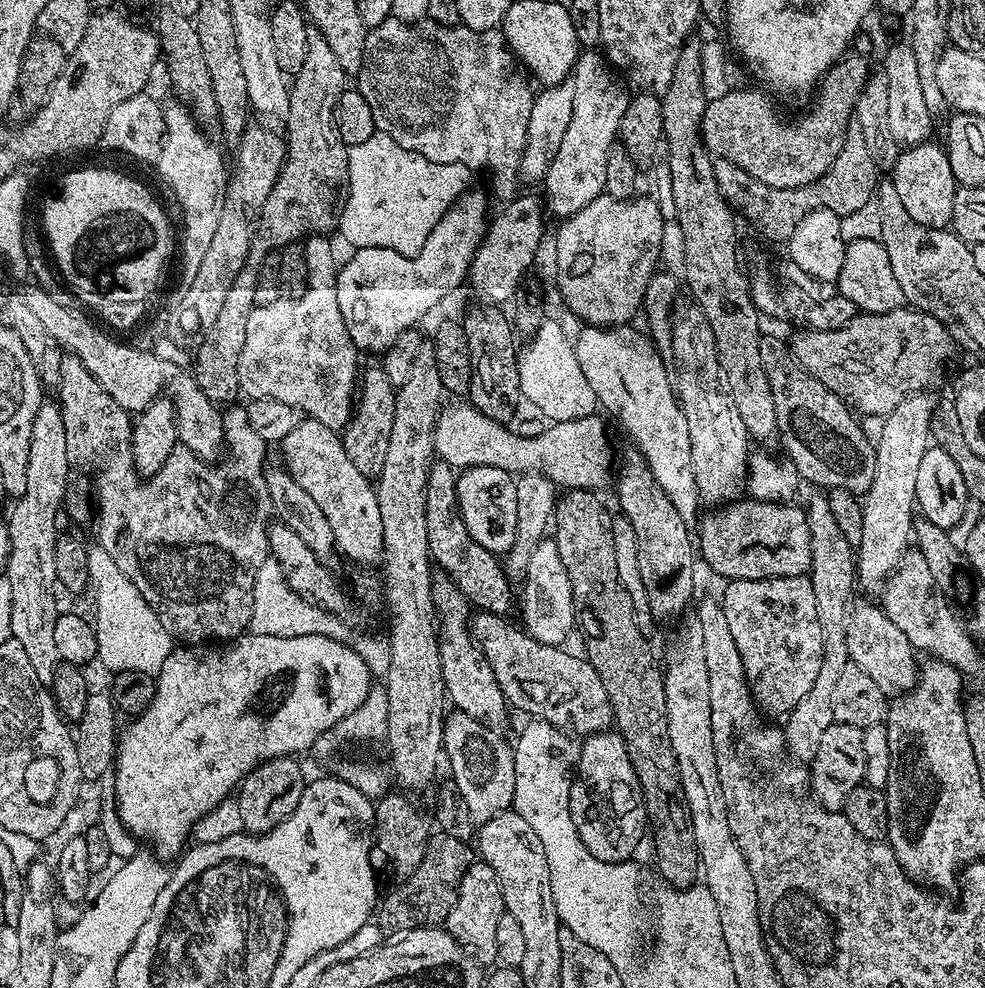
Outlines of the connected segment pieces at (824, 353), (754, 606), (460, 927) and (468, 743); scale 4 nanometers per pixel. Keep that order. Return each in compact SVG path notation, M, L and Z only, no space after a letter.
M901 306L889 312L858 314L838 330L801 331L801 336L791 341L790 351L796 357L797 364L847 401L857 413L865 412L868 416L883 418L891 414L894 406L898 406L907 396L913 392L923 392L932 386L928 384L936 384L943 378L944 363L952 356L952 336L944 328L947 328L945 321L937 316L929 316L911 306Z
M807 575L766 577L761 580L733 579L727 586L729 588L722 595L722 603L730 634L734 634L738 654L742 654L742 666L748 679L748 689L752 691L752 699L765 717L787 717L794 706L798 706L798 702L806 698L806 693L810 691L810 686L814 686L814 678L818 678L818 670L822 666L824 639L822 626L818 626L818 605L814 602L811 579Z
M473 862L462 874L462 882L458 886L458 898L454 902L454 910L450 910L446 921L446 930L464 948L465 952L481 966L497 963L496 944L498 918L504 913L502 886L498 886L498 874L490 870L483 862Z
M453 711L444 721L444 743L442 745L443 755L446 757L446 764L452 767L451 779L455 780L458 790L462 794L462 802L466 802L466 810L470 814L473 825L479 826L490 822L499 812L507 812L512 808L514 798L514 751L513 745L508 744L499 736L499 731L493 730L481 720L470 718L465 712Z

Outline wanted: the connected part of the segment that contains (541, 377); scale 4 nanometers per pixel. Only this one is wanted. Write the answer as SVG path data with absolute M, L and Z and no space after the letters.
M543 319L539 330L529 340L526 348L523 347L517 357L521 397L535 403L551 423L597 413L599 400L582 373L575 343L567 336L563 326L556 320Z

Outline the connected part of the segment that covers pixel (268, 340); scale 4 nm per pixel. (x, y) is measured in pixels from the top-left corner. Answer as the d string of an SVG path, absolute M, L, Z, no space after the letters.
M314 234L307 239L308 283L297 300L281 298L270 306L255 308L246 325L246 343L242 346L242 358L238 358L238 382L241 393L252 400L277 400L299 408L307 419L322 422L322 426L340 430L352 419L354 393L358 388L358 349L342 322L342 310L338 310L336 252L327 246L325 235Z

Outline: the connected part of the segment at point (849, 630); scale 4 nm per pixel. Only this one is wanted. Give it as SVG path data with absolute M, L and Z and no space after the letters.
M860 604L851 609L848 613L848 625L846 626L846 646L848 647L848 659L851 663L862 666L874 682L883 690L885 696L889 698L899 698L904 693L909 692L918 679L918 659L912 644L890 622L890 618L884 613L883 607L872 604Z

